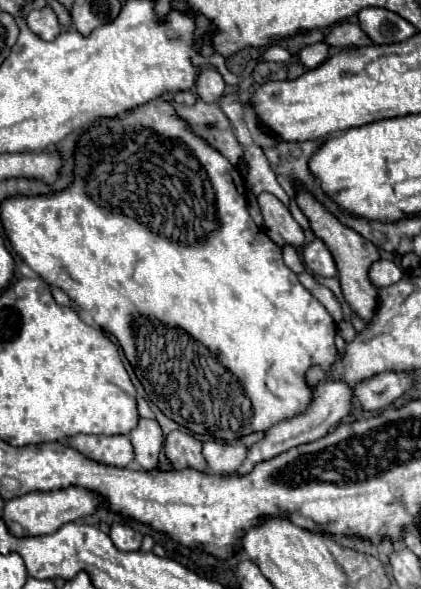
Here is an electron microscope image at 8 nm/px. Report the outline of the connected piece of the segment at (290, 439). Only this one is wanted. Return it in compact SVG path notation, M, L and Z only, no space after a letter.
M339 379L325 381L325 385L319 385L319 387L317 387L317 391L315 391L315 395L313 395L313 403L311 403L311 407L307 409L307 413L297 415L297 417L293 417L293 419L289 419L289 421L283 421L283 423L277 423L275 427L271 427L271 429L265 433L265 437L249 449L249 453L247 453L243 465L239 467L237 473L239 473L239 475L245 475L245 473L249 473L259 461L267 461L267 459L271 459L271 457L277 457L279 453L283 453L283 451L287 451L287 449L291 449L291 447L297 447L297 445L307 443L307 439L309 439L309 441L321 439L323 435L329 433L331 427L335 427L337 423L341 423L341 421L351 413L351 401L353 401L353 389L351 389L345 381L339 381Z

